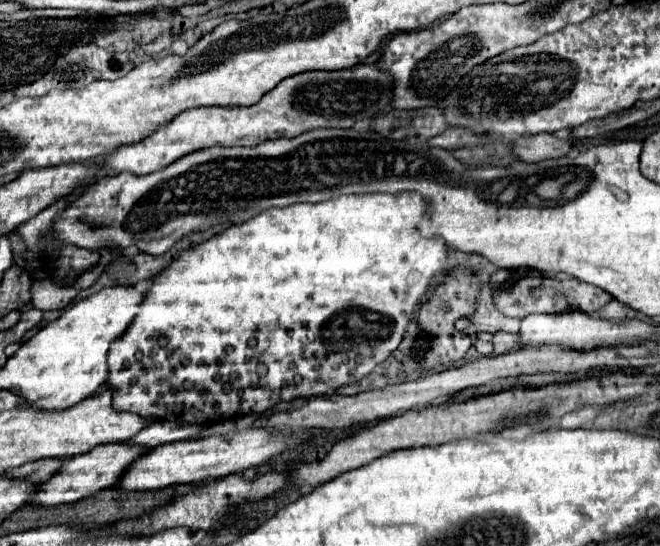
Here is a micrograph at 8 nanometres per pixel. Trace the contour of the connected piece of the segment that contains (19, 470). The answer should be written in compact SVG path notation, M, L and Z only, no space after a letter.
M41 459L35 463L27 463L23 467L15 467L11 473L15 473L15 477L27 477L27 481L47 481L51 477L51 473L55 473L61 467L63 461L59 459Z

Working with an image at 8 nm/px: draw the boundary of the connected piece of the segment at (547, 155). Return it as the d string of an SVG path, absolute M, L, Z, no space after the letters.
M539 133L535 137L521 137L513 141L513 149L521 161L539 163L569 155L573 151L573 143L569 139L557 139L551 133Z

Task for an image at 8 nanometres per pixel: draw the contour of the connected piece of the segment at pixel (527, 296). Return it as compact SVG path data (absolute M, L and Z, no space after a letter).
M525 277L513 285L513 289L497 289L495 291L495 307L509 315L509 317L527 317L527 313L551 313L551 311L585 311L593 313L601 309L605 303L611 301L611 295L591 287L587 283L581 283L577 279L567 279L567 281L557 281L557 279L533 279Z

